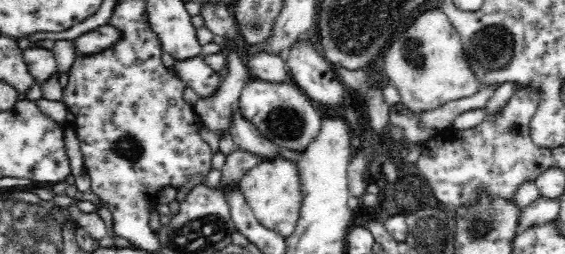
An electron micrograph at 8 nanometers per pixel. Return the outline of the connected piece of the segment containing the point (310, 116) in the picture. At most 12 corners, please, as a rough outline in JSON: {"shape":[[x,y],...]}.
{"shape":[[250,80],[239,113],[279,148],[303,153],[320,109],[296,84]]}

